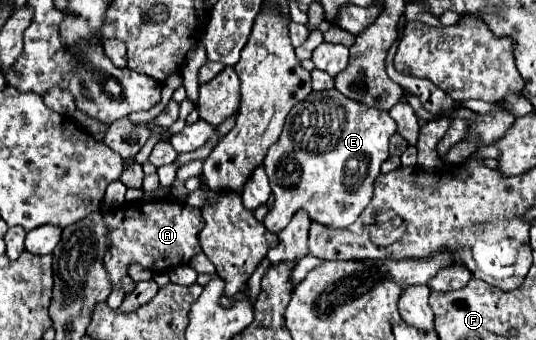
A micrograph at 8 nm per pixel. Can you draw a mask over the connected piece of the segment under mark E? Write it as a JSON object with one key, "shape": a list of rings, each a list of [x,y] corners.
{"shape":[[[337,89],[311,91],[303,101],[299,101],[283,127],[283,133],[275,145],[269,147],[269,153],[263,161],[271,189],[273,189],[273,209],[265,217],[265,227],[273,233],[279,233],[287,227],[295,211],[305,209],[313,221],[319,221],[329,227],[349,227],[363,209],[369,205],[373,195],[373,181],[379,175],[381,163],[389,157],[389,139],[395,135],[397,125],[387,111],[367,107],[355,99],[341,95]]]}

